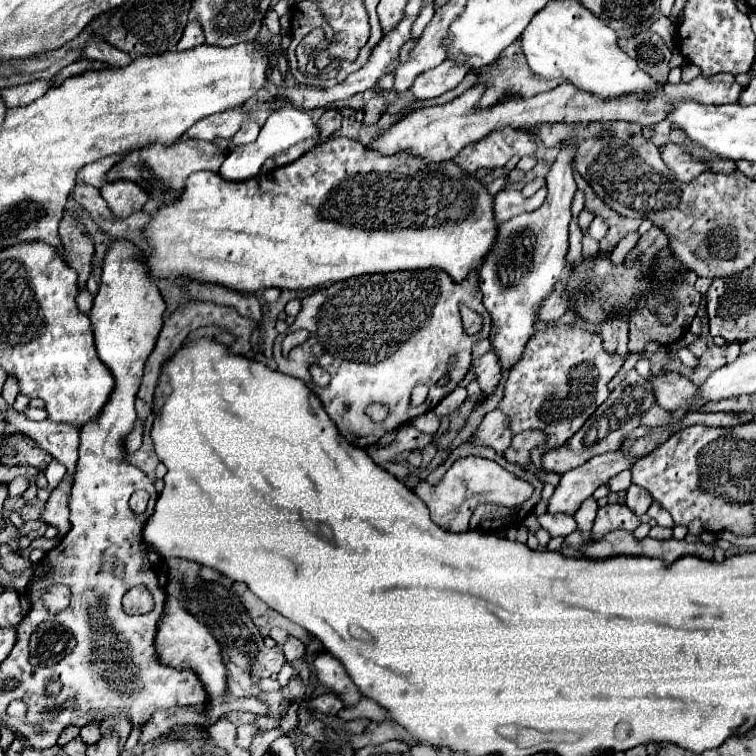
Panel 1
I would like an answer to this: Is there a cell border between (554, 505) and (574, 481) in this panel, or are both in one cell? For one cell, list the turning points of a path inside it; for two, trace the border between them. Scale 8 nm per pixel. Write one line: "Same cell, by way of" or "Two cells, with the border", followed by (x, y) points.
Same cell, by way of (566, 490)

